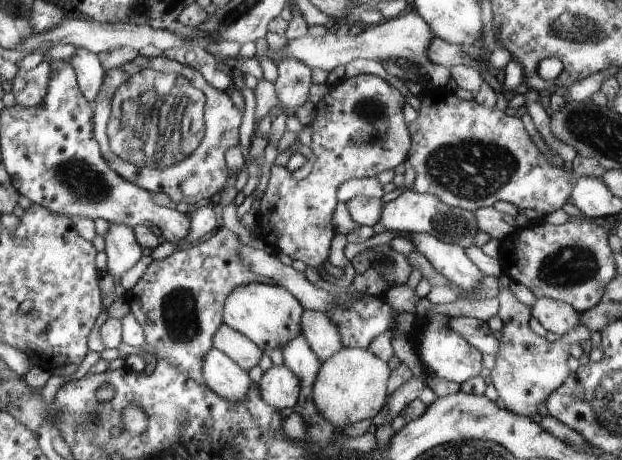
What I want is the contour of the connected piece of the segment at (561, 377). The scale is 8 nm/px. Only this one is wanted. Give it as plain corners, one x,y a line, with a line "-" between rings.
500,285
498,295
500,311
498,317
504,323
500,349
496,357
496,365
491,370
492,385
496,388
498,396
506,403
505,407
514,411
516,415
532,417
540,413
539,408
546,403
552,393
570,377
572,373
567,365
570,358
572,344
590,339
590,329
579,324
568,333
559,337
555,343
546,338
539,337
530,329
531,307
526,307
514,297
509,285

